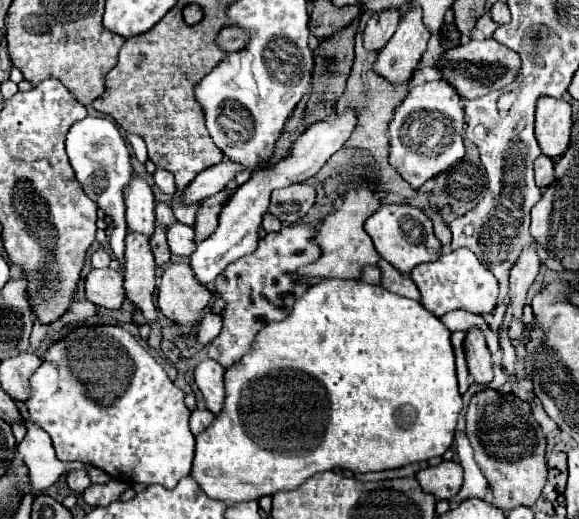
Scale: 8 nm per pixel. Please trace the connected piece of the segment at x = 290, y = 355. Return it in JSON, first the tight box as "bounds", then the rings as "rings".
{"bounds":[191,279,461,503],"rings":[[[323,279],[315,285],[311,285],[293,305],[287,319],[279,323],[267,323],[255,337],[253,349],[245,353],[235,365],[231,365],[225,371],[225,405],[221,415],[215,417],[213,425],[205,429],[201,435],[197,435],[197,447],[195,447],[195,459],[193,459],[193,471],[191,477],[197,481],[197,485],[205,491],[207,497],[217,501],[241,503],[241,501],[253,501],[263,495],[275,495],[279,491],[291,491],[297,489],[305,479],[309,479],[315,473],[329,471],[329,469],[349,469],[353,473],[369,473],[369,471],[385,471],[385,469],[397,469],[403,465],[429,461],[431,457],[441,457],[453,443],[455,429],[457,429],[457,417],[461,411],[461,395],[457,391],[457,375],[455,375],[455,357],[451,347],[451,331],[441,323],[439,317],[435,317],[431,311],[427,311],[419,301],[405,299],[401,295],[395,295],[381,285],[369,285],[359,279]]]}

